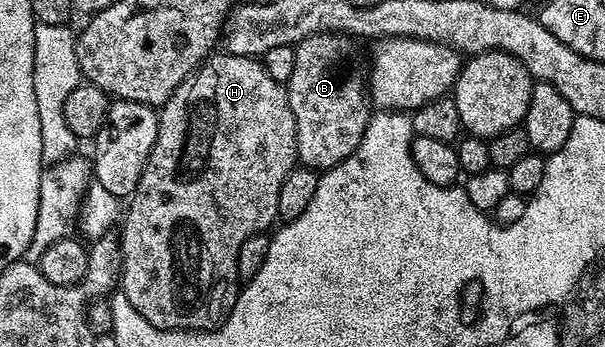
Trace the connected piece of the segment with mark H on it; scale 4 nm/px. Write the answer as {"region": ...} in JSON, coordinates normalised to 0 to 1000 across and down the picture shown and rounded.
{"region":[[[379,153],[349,156],[316,207],[298,248],[281,274],[279,291],[268,300],[261,337],[261,392],[251,418],[251,441],[231,499],[231,522],[221,559],[213,565],[215,599],[207,599],[200,634],[202,677],[202,787],[198,795],[200,847],[212,856],[218,890],[238,914],[251,937],[273,954],[350,954],[367,939],[380,888],[393,856],[395,830],[387,827],[393,804],[393,732],[397,706],[410,695],[410,683],[431,677],[455,651],[460,631],[456,576],[463,571],[463,533],[469,533],[469,510],[493,470],[493,409],[489,406],[489,349],[483,337],[483,314],[476,291],[476,259],[468,242],[450,233],[425,167],[412,159],[383,159]]]}

